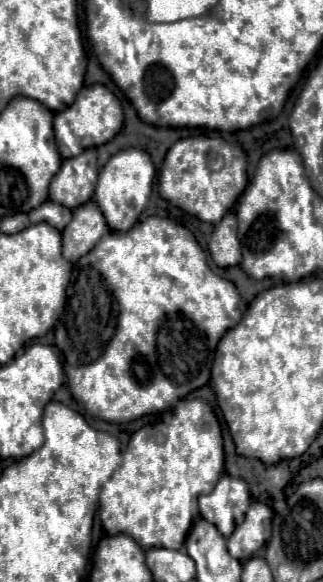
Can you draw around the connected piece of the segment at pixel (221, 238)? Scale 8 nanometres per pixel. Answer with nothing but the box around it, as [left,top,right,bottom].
[209,212,241,268]

